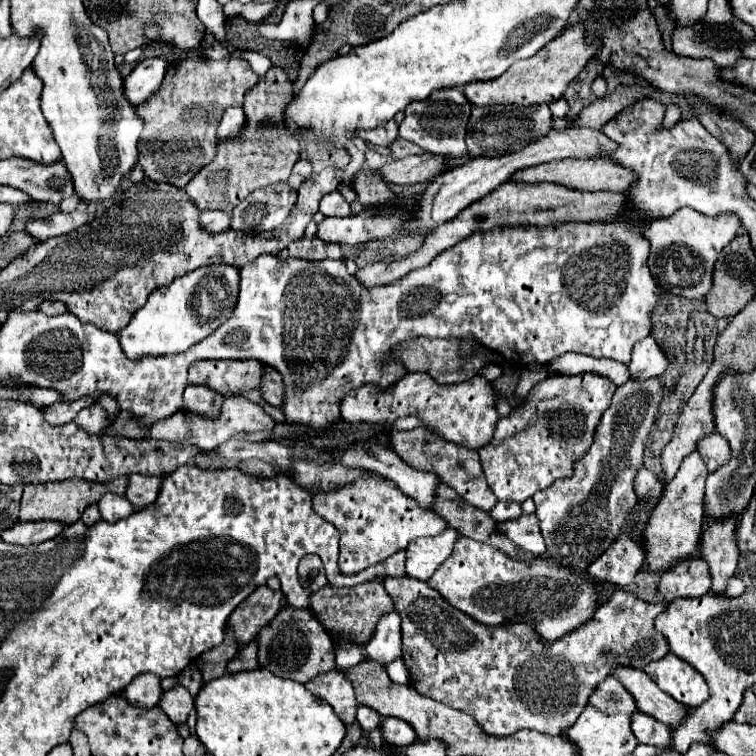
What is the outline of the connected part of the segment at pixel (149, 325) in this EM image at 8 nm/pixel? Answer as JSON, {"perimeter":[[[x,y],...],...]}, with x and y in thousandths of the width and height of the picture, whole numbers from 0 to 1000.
{"perimeter":[[[278,351],[257,356],[228,377],[204,385],[193,403],[185,406],[172,427],[156,440],[159,459],[172,478],[185,478],[188,472],[214,472],[243,467],[254,456],[275,446],[286,433],[291,433],[310,411],[315,396],[315,356],[310,351]]]}

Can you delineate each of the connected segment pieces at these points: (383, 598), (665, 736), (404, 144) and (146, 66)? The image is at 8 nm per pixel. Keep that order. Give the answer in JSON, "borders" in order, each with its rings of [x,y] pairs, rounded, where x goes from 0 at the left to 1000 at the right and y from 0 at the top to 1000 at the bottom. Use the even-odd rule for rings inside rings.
{"borders":[[[[503,766],[479,771],[479,774],[471,774],[471,776],[463,776],[463,779],[431,774],[423,782],[413,784],[413,800],[410,803],[413,803],[421,824],[429,827],[429,832],[437,840],[447,843],[447,837],[450,837],[450,843],[455,840],[455,845],[474,851],[474,853],[487,851],[489,843],[495,840],[497,821],[503,821],[503,816],[508,816],[511,811],[521,808],[521,798],[519,798],[516,787],[511,784]]],[[[841,943],[836,948],[836,967],[847,983],[865,985],[865,988],[886,988],[889,983],[889,967],[881,964],[873,954],[865,954],[865,948],[854,948],[852,943]]],[[[524,184],[519,189],[519,208],[521,210],[532,210],[532,208],[540,208],[540,205],[558,205],[561,200],[545,189],[545,187],[537,187],[537,184]]],[[[212,75],[190,78],[183,83],[175,97],[164,104],[164,126],[172,134],[172,139],[185,139],[198,128],[198,123],[209,120],[209,112],[214,110],[214,102],[220,97],[220,81]]]]}

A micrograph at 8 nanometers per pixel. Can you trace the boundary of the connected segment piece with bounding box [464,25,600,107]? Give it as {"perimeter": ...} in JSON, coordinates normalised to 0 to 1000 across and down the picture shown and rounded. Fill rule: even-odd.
{"perimeter":[[[772,33],[749,36],[743,46],[720,60],[706,75],[696,81],[680,83],[659,107],[632,107],[632,112],[616,112],[614,126],[624,139],[646,142],[646,139],[720,139],[743,131],[751,110],[772,91],[772,86],[783,78],[783,73],[794,65],[794,57],[775,60],[772,54]]]}

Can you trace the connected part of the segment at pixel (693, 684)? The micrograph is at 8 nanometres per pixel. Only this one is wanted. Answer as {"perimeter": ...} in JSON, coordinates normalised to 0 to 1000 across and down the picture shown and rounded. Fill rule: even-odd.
{"perimeter":[[[884,864],[881,869],[857,877],[852,888],[878,917],[907,935],[918,938],[939,922],[931,896],[892,864]]]}

